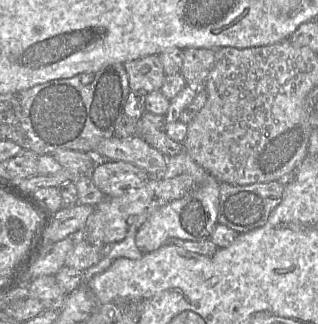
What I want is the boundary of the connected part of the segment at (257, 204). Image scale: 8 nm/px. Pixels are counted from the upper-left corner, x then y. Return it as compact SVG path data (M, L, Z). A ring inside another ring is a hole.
M271 181L250 185L220 183L218 223L231 228L238 234L262 227L267 222L272 211L282 201L284 190L284 181Z

